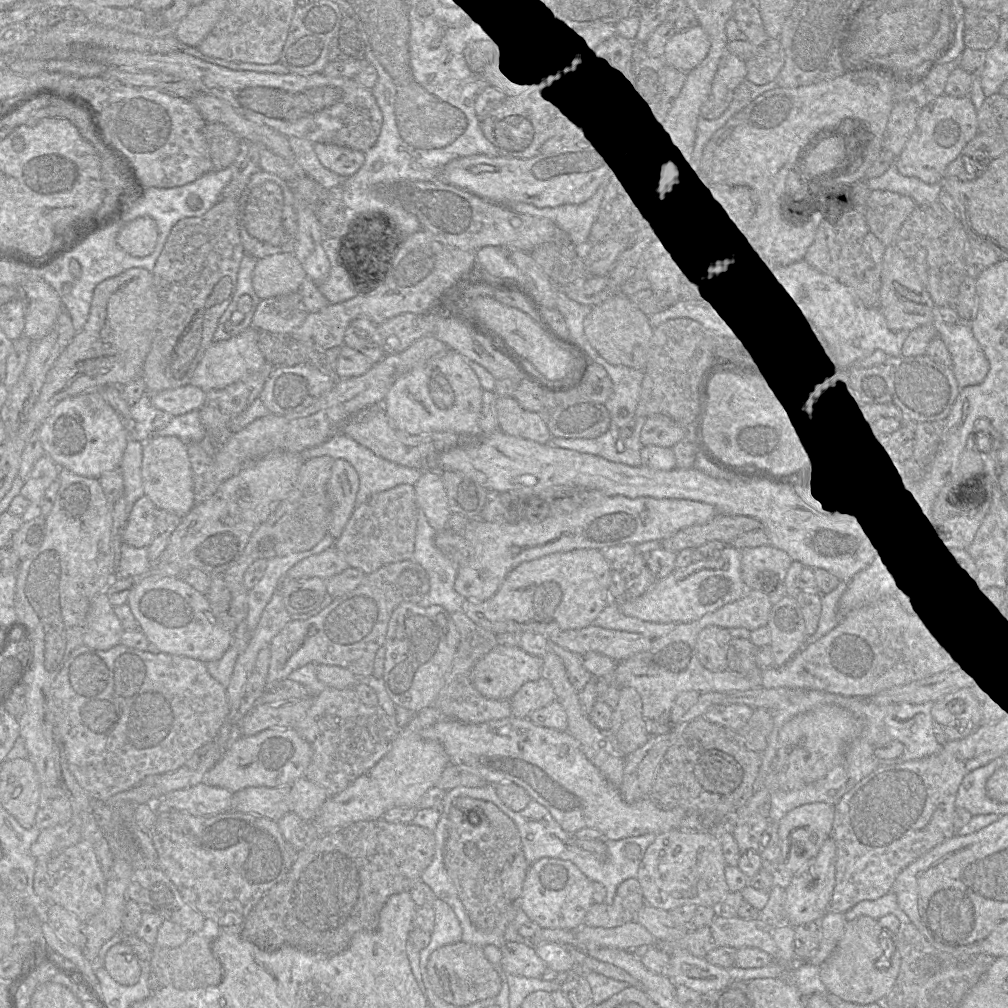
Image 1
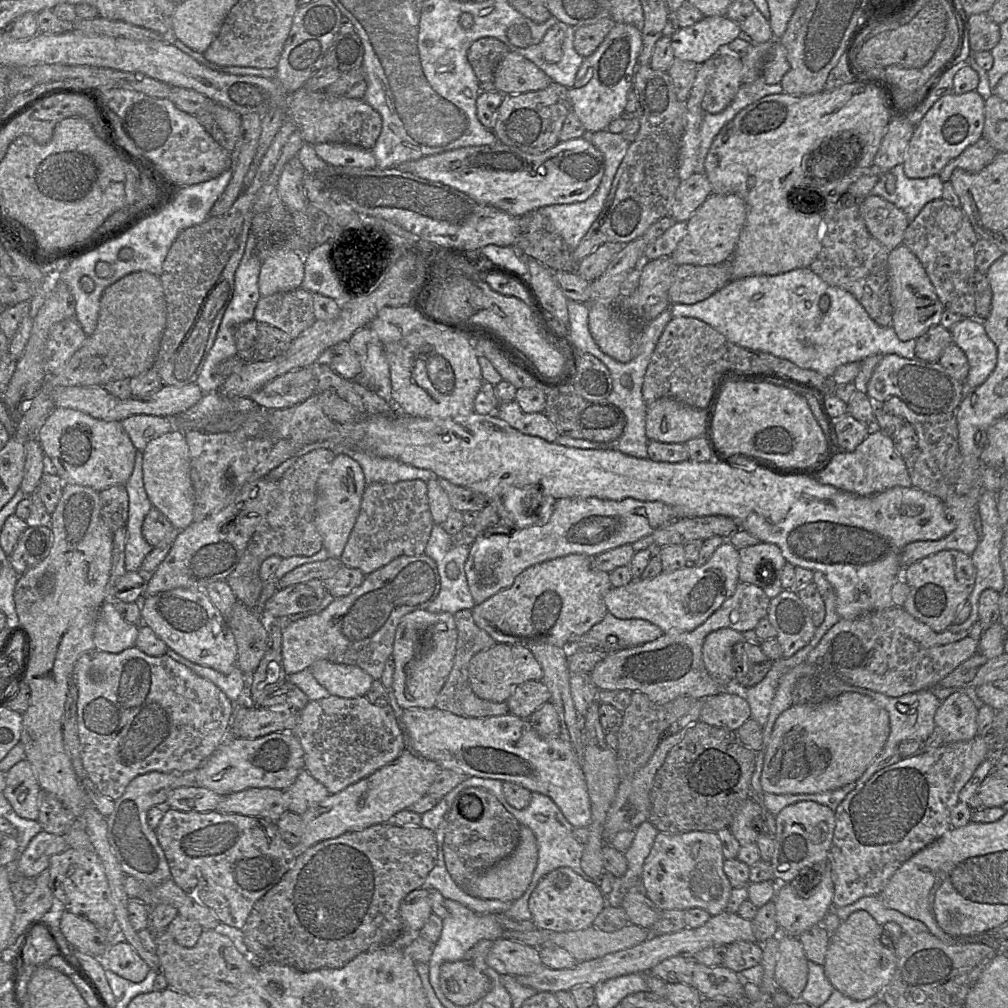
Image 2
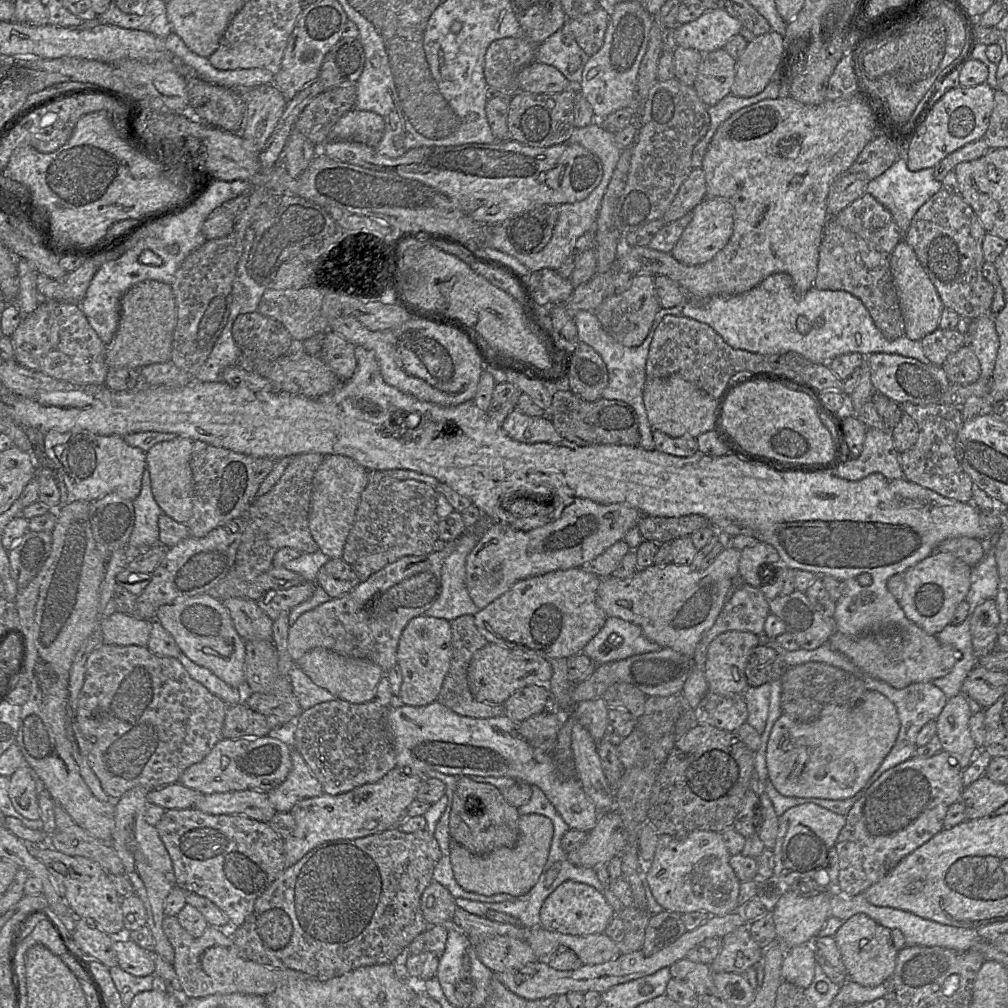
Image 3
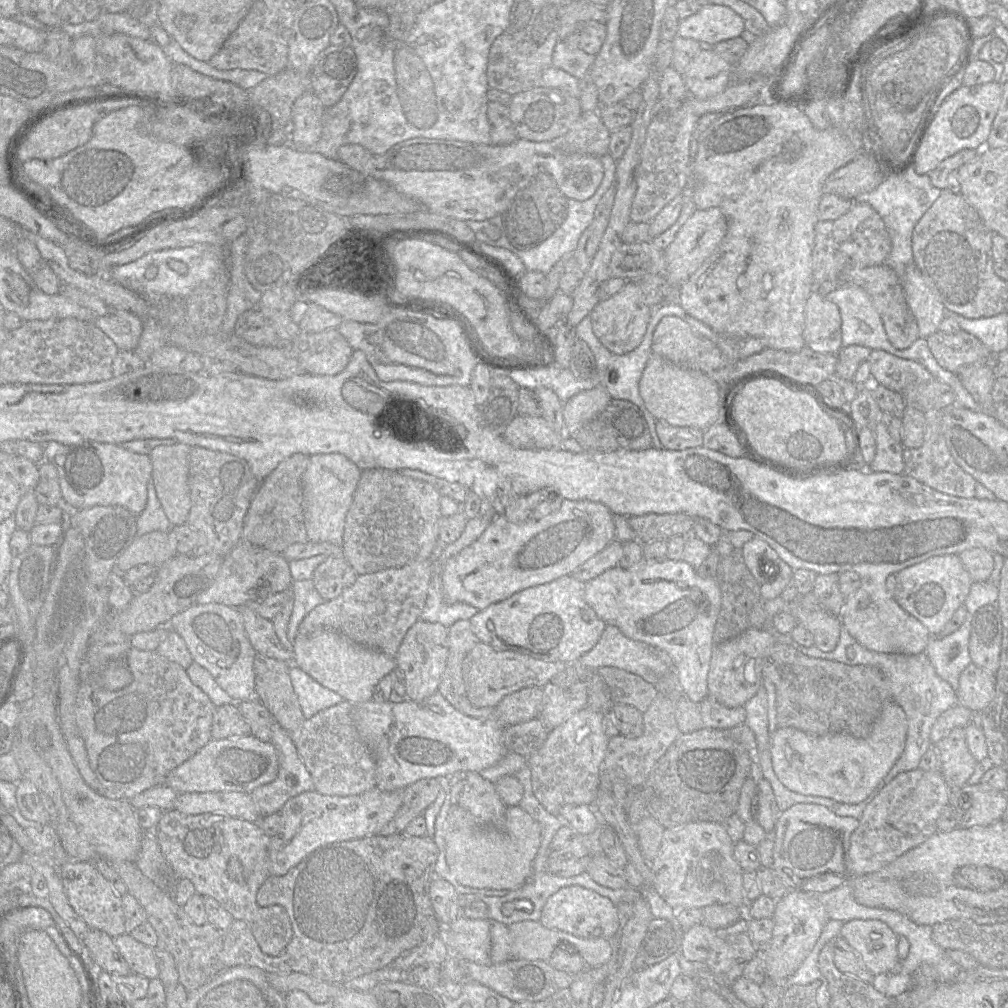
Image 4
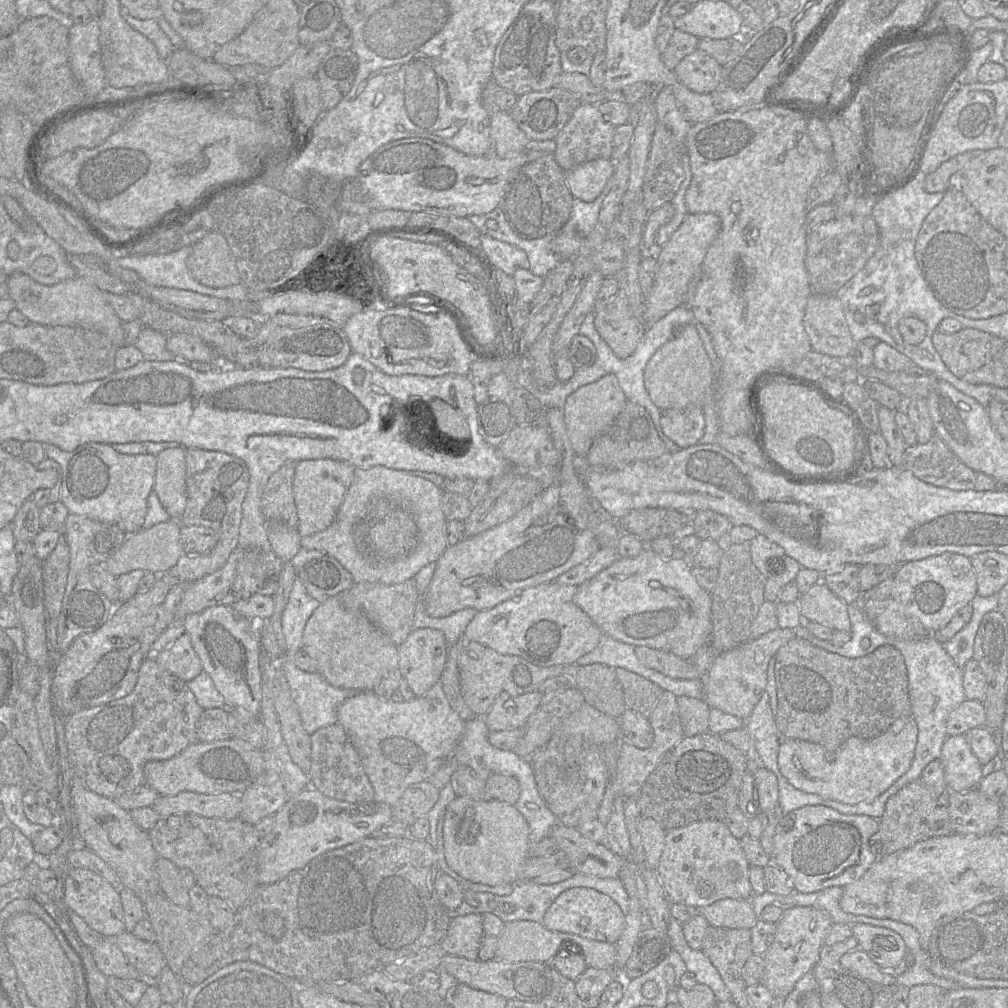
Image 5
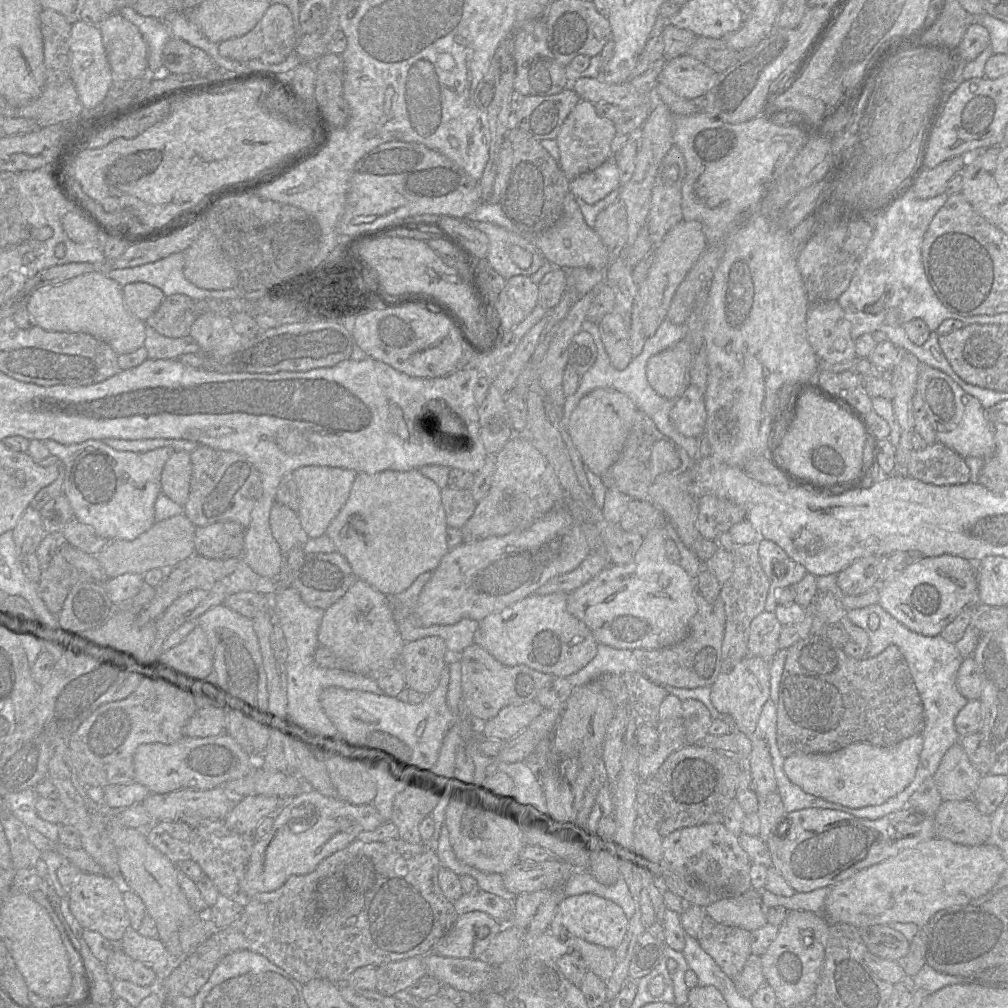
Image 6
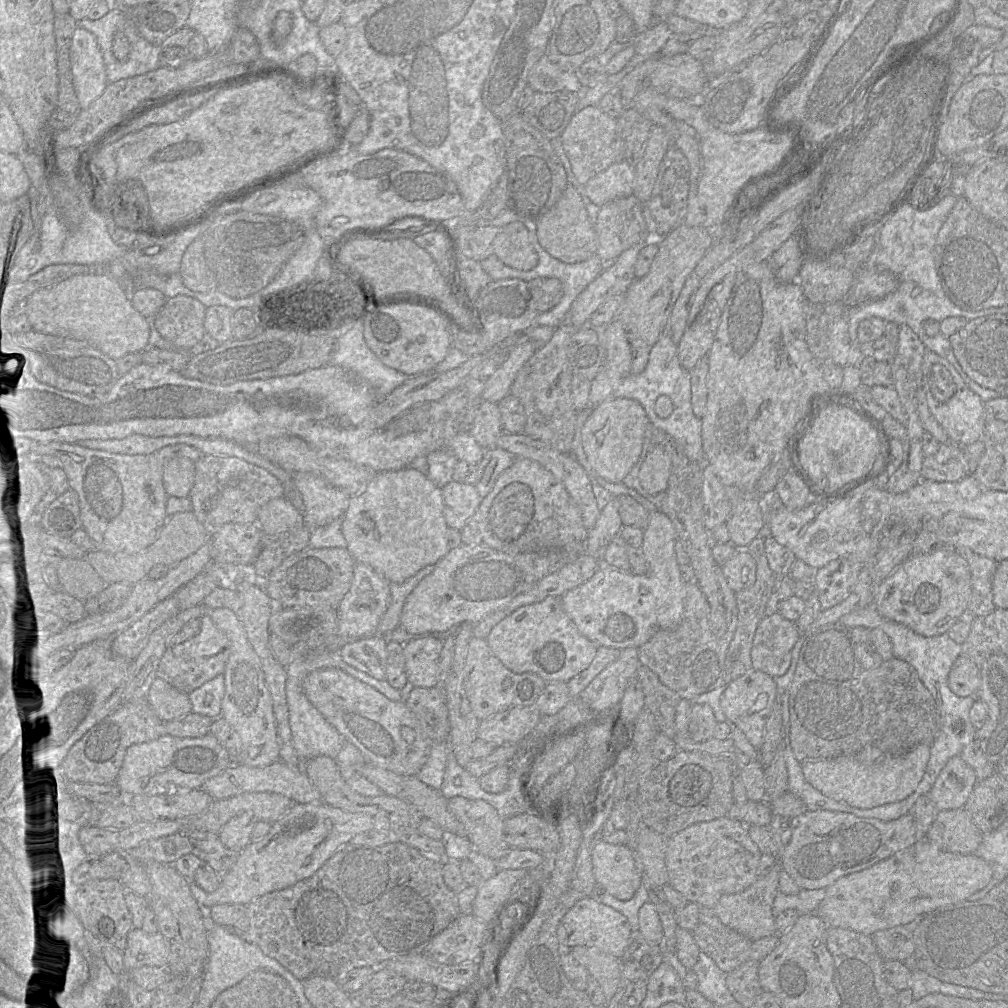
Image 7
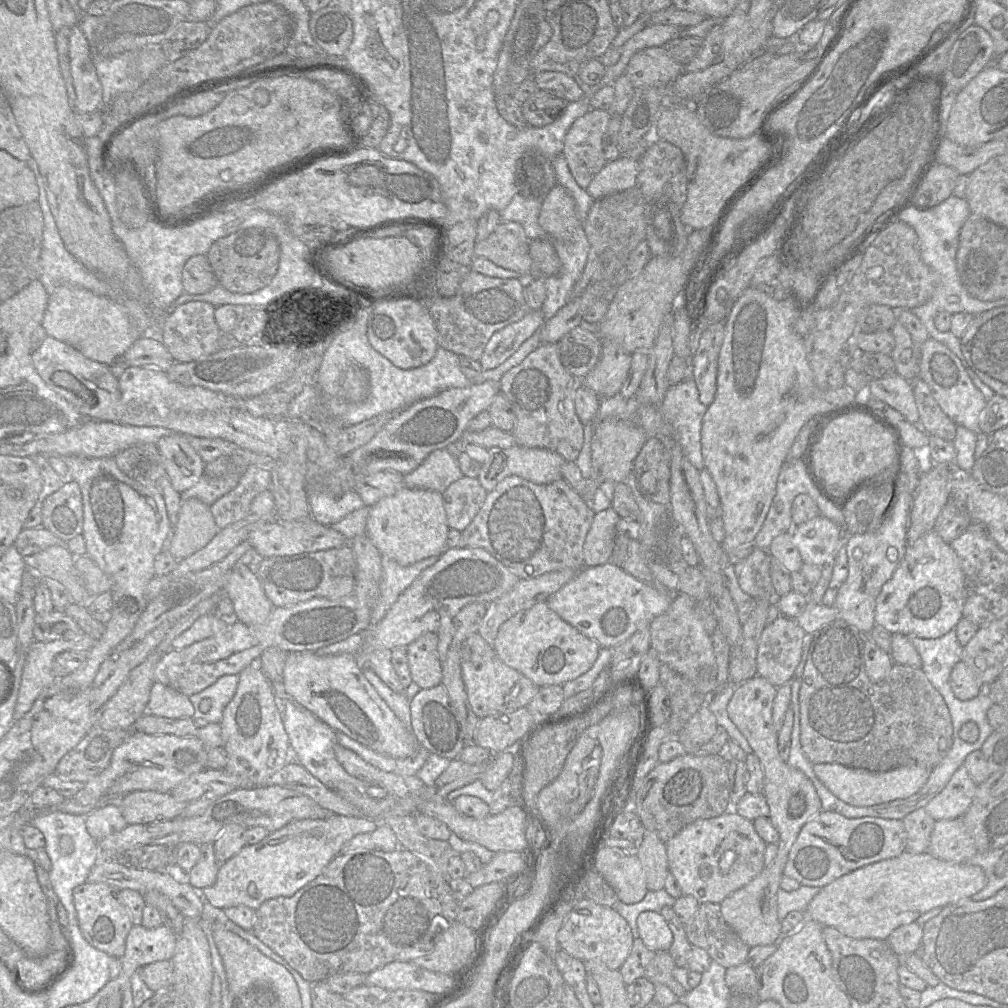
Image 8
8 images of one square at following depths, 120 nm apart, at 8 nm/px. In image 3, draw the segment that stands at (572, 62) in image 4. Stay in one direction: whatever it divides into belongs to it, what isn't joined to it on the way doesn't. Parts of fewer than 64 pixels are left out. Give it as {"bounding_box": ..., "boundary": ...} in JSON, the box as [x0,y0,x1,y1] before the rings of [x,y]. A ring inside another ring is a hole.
{"bounding_box":[535,27,589,86],"boundary":[[[563,27],[540,44],[535,55],[535,61],[557,68],[571,86],[578,86],[581,83],[582,72],[589,58],[572,35],[564,35]],[[571,55],[578,55],[581,58],[579,68],[572,73],[568,71],[568,58]]]}

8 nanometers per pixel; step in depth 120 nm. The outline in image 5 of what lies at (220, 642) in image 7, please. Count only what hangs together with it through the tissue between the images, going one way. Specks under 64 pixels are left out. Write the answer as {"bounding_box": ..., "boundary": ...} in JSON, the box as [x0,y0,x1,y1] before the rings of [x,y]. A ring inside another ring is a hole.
{"bounding_box":[153,632,203,682],"boundary":[[[187,632],[182,634],[169,647],[160,652],[155,652],[153,655],[158,664],[185,682],[196,678],[203,671],[201,660]]]}

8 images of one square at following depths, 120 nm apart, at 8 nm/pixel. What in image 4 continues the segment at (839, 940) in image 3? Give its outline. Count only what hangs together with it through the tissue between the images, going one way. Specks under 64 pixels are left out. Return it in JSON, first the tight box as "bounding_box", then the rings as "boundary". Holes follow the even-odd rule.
{"bounding_box":[839,921,899,976],"boundary":[[[882,921],[845,922],[839,937],[856,951],[867,970],[874,976],[889,973],[899,963],[898,935]]]}

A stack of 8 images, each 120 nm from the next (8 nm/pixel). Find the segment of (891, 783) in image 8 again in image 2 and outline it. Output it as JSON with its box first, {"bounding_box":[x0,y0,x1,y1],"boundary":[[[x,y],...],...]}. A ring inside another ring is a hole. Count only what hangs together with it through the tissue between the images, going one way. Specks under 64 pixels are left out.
{"bounding_box":[760,693,889,794],"boundary":[[[841,693],[819,703],[792,705],[774,723],[760,776],[762,791],[764,794],[814,794],[835,790],[857,781],[883,750],[889,733],[888,712],[863,694]]]}

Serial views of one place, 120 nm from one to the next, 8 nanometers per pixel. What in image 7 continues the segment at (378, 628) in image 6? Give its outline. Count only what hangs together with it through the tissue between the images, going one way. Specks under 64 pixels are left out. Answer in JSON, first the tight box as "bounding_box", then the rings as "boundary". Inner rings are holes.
{"bounding_box":[337,562,389,641],"boundary":[[[355,562],[353,581],[349,591],[337,606],[338,635],[347,641],[359,640],[378,634],[378,625],[389,607],[389,582],[365,563]]]}

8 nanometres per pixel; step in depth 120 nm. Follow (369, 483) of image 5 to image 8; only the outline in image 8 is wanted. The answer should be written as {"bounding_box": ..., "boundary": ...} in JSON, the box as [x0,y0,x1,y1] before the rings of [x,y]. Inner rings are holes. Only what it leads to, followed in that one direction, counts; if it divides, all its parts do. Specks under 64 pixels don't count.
{"bounding_box":[365,486,449,566],"boundary":[[[406,486],[370,507],[365,534],[382,556],[409,566],[431,556],[440,556],[446,548],[449,527],[442,494]]]}

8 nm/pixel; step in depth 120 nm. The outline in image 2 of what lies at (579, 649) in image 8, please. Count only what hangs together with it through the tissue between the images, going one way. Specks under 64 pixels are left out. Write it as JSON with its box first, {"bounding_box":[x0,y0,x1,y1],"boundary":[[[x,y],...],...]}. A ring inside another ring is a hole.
{"bounding_box":[472,554,611,647],"boundary":[[[569,554],[528,567],[515,578],[509,587],[472,608],[474,622],[496,643],[523,644],[525,646],[548,643],[559,647],[573,645],[608,613],[604,597],[611,588],[610,574],[595,569],[592,566],[591,558],[584,554]]]}

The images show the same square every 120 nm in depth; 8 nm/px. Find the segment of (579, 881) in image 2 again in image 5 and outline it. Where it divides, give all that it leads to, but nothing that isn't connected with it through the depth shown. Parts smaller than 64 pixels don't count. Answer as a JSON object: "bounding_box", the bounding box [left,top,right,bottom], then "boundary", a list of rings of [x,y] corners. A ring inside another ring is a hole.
{"bounding_box":[542,887,625,944],"boundary":[[[576,887],[561,893],[547,909],[542,924],[550,931],[577,934],[583,938],[615,944],[622,935],[625,915],[608,895],[592,888]]]}

